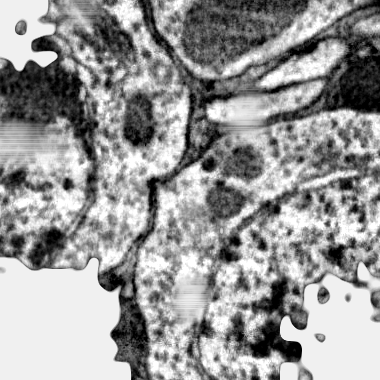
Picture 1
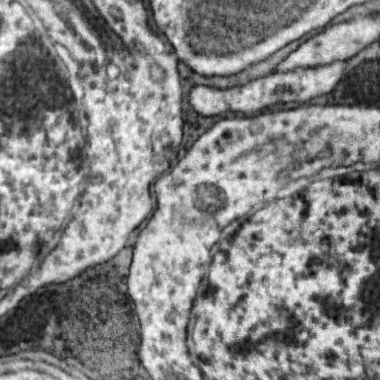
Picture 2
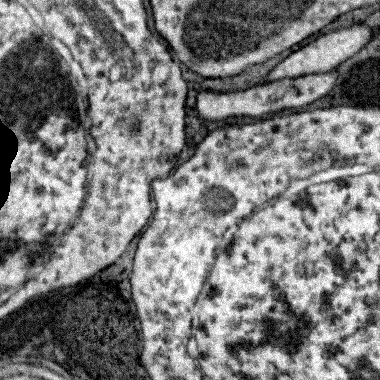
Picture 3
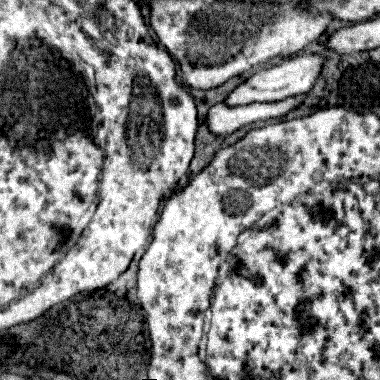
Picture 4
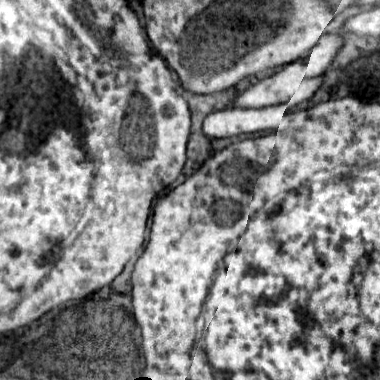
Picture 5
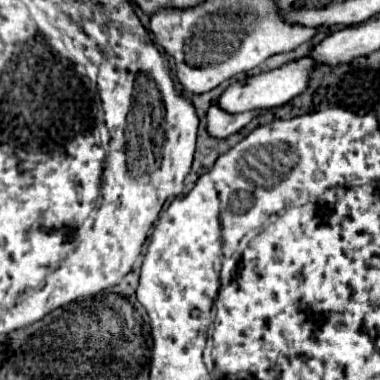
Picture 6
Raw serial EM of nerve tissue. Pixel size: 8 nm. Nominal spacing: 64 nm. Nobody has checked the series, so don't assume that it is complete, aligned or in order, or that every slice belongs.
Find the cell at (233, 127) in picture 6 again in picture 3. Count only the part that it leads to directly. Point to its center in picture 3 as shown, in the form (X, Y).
(262, 100)

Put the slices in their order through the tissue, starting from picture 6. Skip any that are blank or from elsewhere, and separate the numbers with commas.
6, 4, 5, 1, 3, 2

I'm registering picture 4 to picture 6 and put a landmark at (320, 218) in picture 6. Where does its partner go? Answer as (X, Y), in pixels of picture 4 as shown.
(320, 218)

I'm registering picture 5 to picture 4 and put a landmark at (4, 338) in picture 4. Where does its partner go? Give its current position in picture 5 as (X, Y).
(0, 348)

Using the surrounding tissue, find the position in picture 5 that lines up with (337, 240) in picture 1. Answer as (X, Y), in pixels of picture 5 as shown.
(342, 230)

